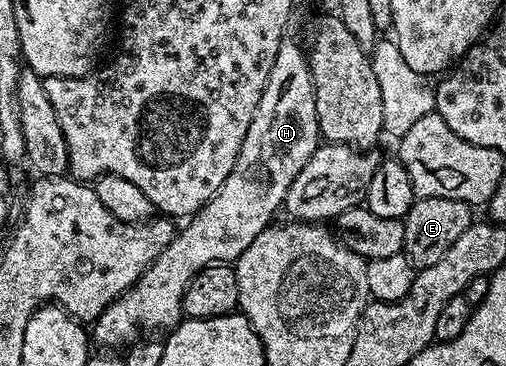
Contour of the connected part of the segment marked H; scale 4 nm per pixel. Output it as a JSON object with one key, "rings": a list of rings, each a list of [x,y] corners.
{"rings":[[[285,40],[277,52],[277,60],[273,60],[273,72],[269,72],[269,80],[265,84],[265,92],[261,92],[261,100],[257,104],[257,112],[253,116],[253,124],[249,124],[249,132],[245,132],[245,140],[241,144],[241,152],[237,152],[237,164],[233,164],[233,172],[217,188],[217,192],[196,214],[186,219],[187,227],[180,229],[175,238],[157,256],[157,260],[146,272],[132,284],[119,298],[114,298],[101,312],[101,316],[93,323],[93,342],[99,348],[130,348],[136,342],[146,339],[154,330],[170,332],[179,325],[184,317],[183,297],[191,283],[191,277],[201,272],[206,266],[231,264],[235,259],[261,236],[266,226],[276,221],[275,213],[284,209],[287,193],[297,180],[297,172],[309,164],[313,152],[321,144],[319,121],[317,120],[317,104],[315,103],[315,85],[311,79],[311,69],[307,63],[307,50],[299,47],[291,40]]]}

